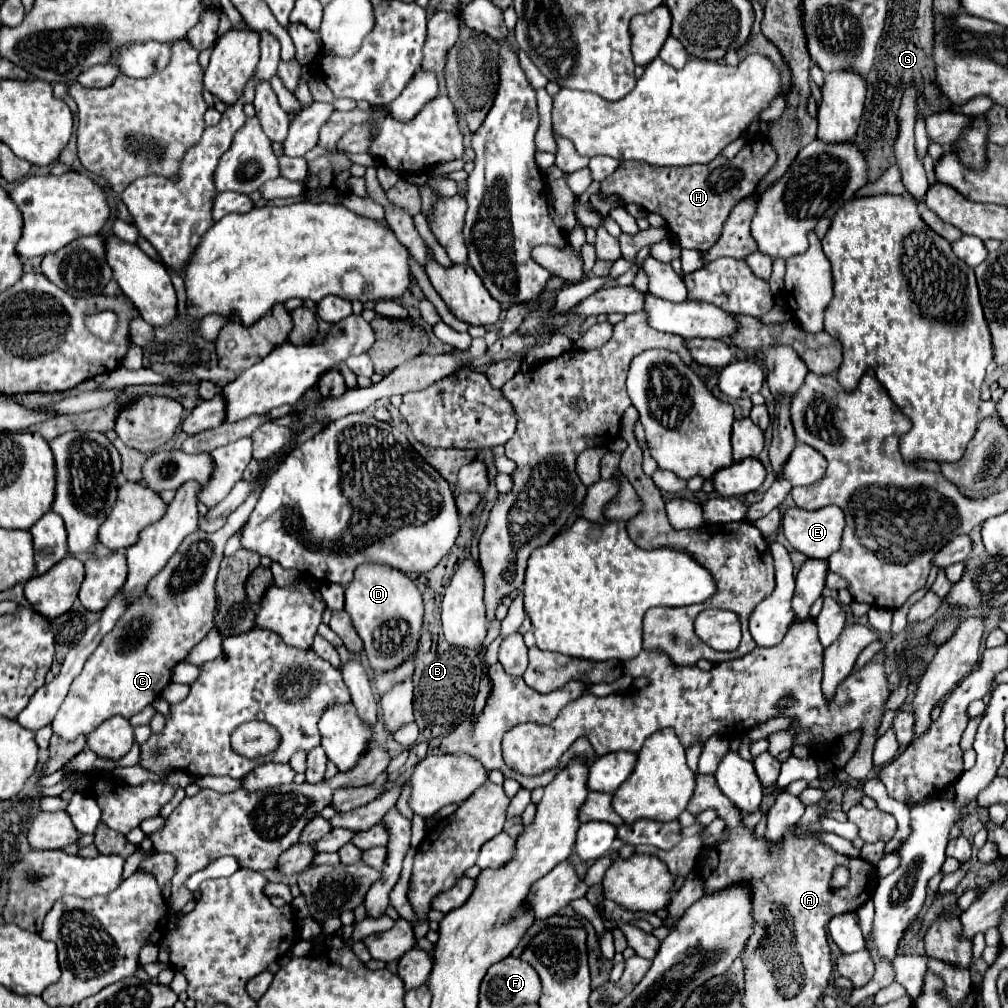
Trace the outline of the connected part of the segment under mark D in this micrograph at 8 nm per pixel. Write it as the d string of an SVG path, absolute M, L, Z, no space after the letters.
M372 562L358 566L352 582L346 586L344 610L350 614L352 626L364 642L364 652L370 668L376 674L396 670L418 652L424 624L422 594L414 586L414 582L400 570Z

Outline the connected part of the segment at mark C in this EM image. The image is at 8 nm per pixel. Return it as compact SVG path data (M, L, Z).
M270 474L260 478L256 490L246 498L246 502L242 506L238 506L228 516L226 524L218 532L208 534L204 530L196 530L188 538L184 538L184 542L174 552L174 556L166 562L166 566L148 582L146 592L126 608L126 612L120 616L120 620L116 622L112 632L100 642L100 646L94 650L94 654L86 660L82 674L74 678L74 682L72 682L54 722L52 722L54 734L62 736L64 740L74 740L78 734L90 734L94 728L98 728L104 720L108 720L112 716L132 718L134 714L142 712L156 698L162 696L164 688L168 684L172 684L172 670L176 668L176 664L184 662L186 656L190 654L190 650L202 638L206 638L206 634L212 628L212 620L214 620L212 610L214 610L214 602L216 602L214 582L216 582L220 560L224 556L222 552L224 552L226 540L244 526L244 522L248 520L250 512L254 510L254 506L258 502L260 492L268 478L270 478Z

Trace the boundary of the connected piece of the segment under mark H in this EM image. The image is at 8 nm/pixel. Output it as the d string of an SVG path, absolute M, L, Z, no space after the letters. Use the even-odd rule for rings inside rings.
M756 140L756 142L748 142L734 160L726 160L722 156L716 156L710 164L696 164L696 166L684 166L684 168L666 168L666 166L648 166L646 162L622 162L618 166L618 170L614 174L610 174L606 180L602 180L602 192L604 194L616 194L620 196L624 202L636 202L640 204L646 212L656 212L660 216L666 218L668 228L672 228L670 232L676 236L676 240L680 242L682 248L694 248L694 250L710 250L716 240L720 238L720 230L724 220L728 218L730 210L744 198L748 198L752 194L752 190L756 188L756 182L772 168L772 164L776 162L776 154L774 150L768 146L768 140Z

